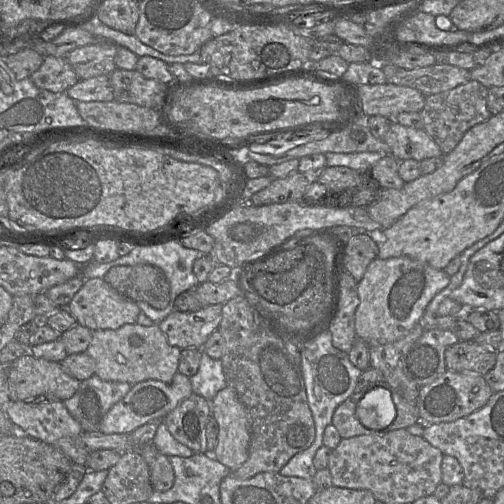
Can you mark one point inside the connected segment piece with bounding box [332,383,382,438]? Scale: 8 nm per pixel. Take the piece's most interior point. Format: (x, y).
(344, 418)

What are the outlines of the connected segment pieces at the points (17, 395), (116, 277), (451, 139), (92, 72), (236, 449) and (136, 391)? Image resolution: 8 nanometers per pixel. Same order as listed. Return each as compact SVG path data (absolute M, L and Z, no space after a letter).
M27 352L11 363L9 399L65 401L76 393L80 382L66 374L60 363L36 358Z
M150 264L120 265L111 268L104 280L119 294L135 302L145 302L156 309L164 309L170 300L170 285L161 269Z
M471 79L453 89L426 96L424 107L420 111L424 130L439 145L443 155L451 152L470 128L492 116L487 108L487 96L488 88Z
M97 42L76 48L64 58L75 71L78 80L85 80L100 75L109 76L116 69L116 52L116 44Z
M227 386L210 401L211 416L218 424L217 445L211 455L230 471L248 458L250 416L235 391Z
M177 372L170 383L145 380L133 384L129 392L101 419L99 431L104 434L130 434L155 419L163 419L179 403L193 393L190 378Z

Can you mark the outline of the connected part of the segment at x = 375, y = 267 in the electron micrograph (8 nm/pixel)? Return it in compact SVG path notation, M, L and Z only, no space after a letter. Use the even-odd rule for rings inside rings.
M408 256L375 258L358 282L359 305L355 312L357 339L368 345L391 343L405 336L422 318L433 297L448 286L450 277L444 270Z

